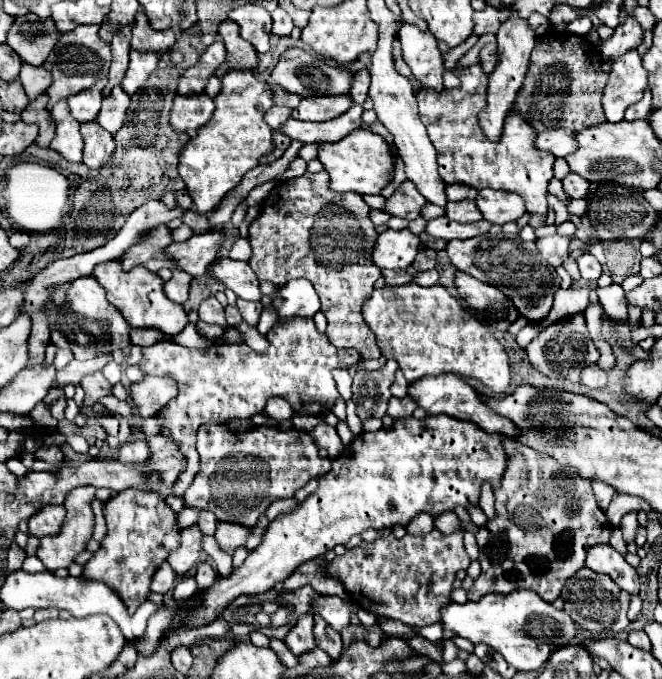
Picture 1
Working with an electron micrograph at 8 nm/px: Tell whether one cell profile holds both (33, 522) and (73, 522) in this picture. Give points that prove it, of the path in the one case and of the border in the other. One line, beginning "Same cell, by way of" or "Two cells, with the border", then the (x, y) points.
Two cells, with the border (40, 540), (42, 537), (55, 535), (59, 532), (63, 516), (66, 514), (65, 507), (63, 506)

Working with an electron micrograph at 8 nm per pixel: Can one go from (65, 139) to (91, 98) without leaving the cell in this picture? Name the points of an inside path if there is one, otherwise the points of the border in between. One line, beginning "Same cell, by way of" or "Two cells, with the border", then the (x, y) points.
Two cells, with the border (67, 99), (69, 103), (69, 110), (72, 114), (72, 117), (76, 121), (79, 121), (81, 124)

